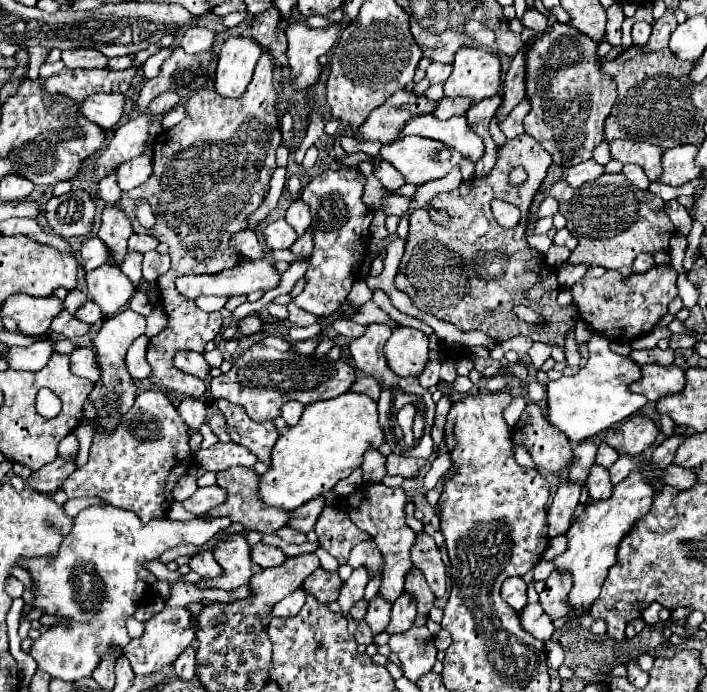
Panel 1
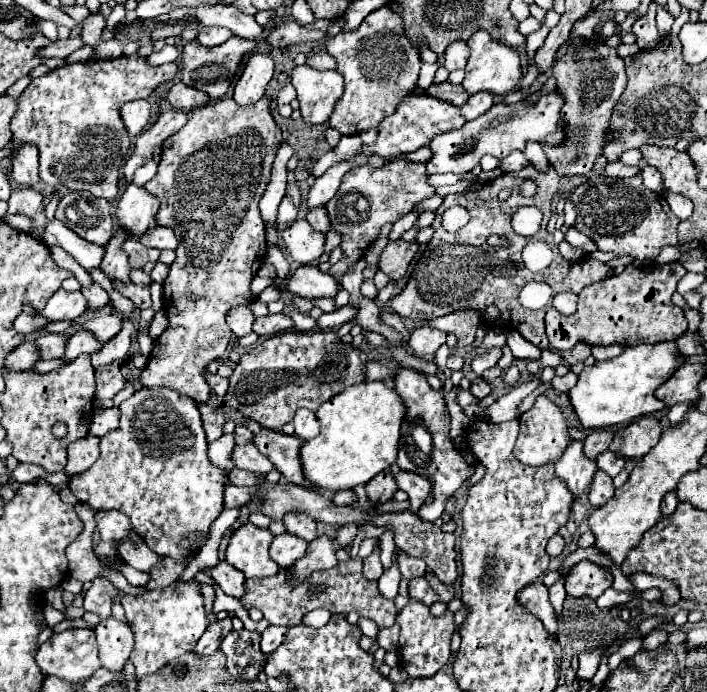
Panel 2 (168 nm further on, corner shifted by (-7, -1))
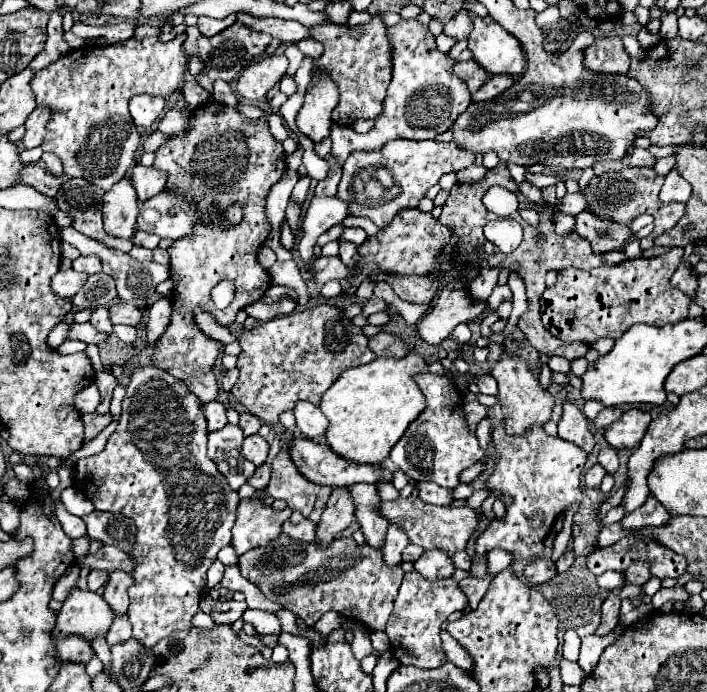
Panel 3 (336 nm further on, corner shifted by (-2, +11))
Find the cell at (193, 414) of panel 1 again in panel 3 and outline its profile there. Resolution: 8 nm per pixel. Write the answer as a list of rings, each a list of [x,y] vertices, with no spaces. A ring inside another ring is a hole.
[[[217,400],[209,402],[203,406],[203,412],[205,412],[205,418],[207,418],[207,424],[209,424],[209,430],[219,430],[227,424],[227,416],[225,416],[225,406]]]

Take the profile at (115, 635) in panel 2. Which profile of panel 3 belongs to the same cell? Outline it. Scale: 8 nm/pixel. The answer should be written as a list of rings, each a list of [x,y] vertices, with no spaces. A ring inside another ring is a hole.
[[[115,570],[115,572],[109,574],[103,598],[111,604],[111,608],[113,608],[115,614],[127,612],[127,606],[129,606],[127,588],[129,588],[129,584],[131,584],[131,574],[119,572],[119,570]]]

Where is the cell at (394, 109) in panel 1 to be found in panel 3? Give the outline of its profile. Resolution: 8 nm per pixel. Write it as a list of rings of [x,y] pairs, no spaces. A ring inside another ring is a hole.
[[[475,60],[457,62],[453,70],[467,84],[467,88],[469,88],[471,94],[475,94],[483,86],[483,82],[487,82],[491,78],[489,72],[483,72],[483,68],[479,68],[479,64],[475,64]]]

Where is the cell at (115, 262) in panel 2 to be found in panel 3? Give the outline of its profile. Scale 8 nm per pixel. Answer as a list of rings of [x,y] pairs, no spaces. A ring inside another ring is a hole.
[[[125,176],[103,196],[103,224],[111,236],[133,238],[133,226],[139,214],[139,200],[131,178]]]

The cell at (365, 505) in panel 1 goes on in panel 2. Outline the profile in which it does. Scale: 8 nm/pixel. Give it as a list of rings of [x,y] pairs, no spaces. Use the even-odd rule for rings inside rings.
[[[398,550],[398,568],[402,574],[402,580],[412,580],[416,576],[424,576],[426,574],[426,564],[420,558],[412,558],[406,552]]]

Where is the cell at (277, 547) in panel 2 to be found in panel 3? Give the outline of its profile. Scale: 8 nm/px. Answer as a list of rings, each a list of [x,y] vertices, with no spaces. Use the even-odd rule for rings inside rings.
[[[293,512],[293,516],[283,524],[283,532],[289,534],[291,538],[303,540],[303,542],[315,542],[315,528],[317,524],[311,522],[309,518],[301,516],[299,512]]]

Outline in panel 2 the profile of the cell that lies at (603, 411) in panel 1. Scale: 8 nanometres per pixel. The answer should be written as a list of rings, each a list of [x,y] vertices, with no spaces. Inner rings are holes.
[[[660,342],[630,346],[624,348],[624,352],[616,358],[596,362],[594,366],[586,366],[578,376],[578,384],[568,392],[570,404],[582,428],[610,428],[662,410],[664,402],[660,402],[654,396],[654,390],[674,374],[674,370],[678,368],[678,358],[680,352],[674,342]]]

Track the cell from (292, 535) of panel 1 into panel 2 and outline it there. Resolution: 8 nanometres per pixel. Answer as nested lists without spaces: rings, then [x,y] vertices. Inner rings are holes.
[[[286,514],[282,522],[284,522],[284,528],[286,528],[288,534],[300,536],[306,542],[312,542],[318,536],[316,534],[316,522],[310,516],[304,516],[304,514]]]

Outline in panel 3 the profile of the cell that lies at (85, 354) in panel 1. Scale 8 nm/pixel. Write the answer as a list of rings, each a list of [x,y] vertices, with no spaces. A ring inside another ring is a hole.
[[[99,372],[97,378],[95,378],[95,384],[97,384],[99,394],[101,394],[101,404],[97,406],[96,412],[105,414],[105,412],[109,412],[111,392],[113,392],[113,388],[117,386],[117,380],[115,380],[115,376],[111,376],[109,372]]]

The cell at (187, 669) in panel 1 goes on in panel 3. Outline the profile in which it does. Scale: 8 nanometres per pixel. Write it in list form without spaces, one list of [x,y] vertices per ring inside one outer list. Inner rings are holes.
[[[205,594],[201,600],[201,610],[207,612],[217,624],[233,624],[243,616],[247,604],[235,600],[213,600],[209,594]]]

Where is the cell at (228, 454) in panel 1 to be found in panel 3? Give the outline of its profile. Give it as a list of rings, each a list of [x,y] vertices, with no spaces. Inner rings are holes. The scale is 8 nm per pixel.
[[[253,434],[253,436],[247,436],[247,438],[245,438],[243,456],[245,456],[247,460],[251,460],[255,466],[265,464],[267,452],[269,452],[269,444],[267,444],[267,440],[261,438],[259,434]]]

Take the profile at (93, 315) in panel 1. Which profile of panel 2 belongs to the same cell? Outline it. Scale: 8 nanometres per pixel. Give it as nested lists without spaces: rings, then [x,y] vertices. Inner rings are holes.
[[[92,284],[92,288],[82,288],[82,294],[88,300],[88,310],[102,310],[110,302],[108,292],[100,284]]]

